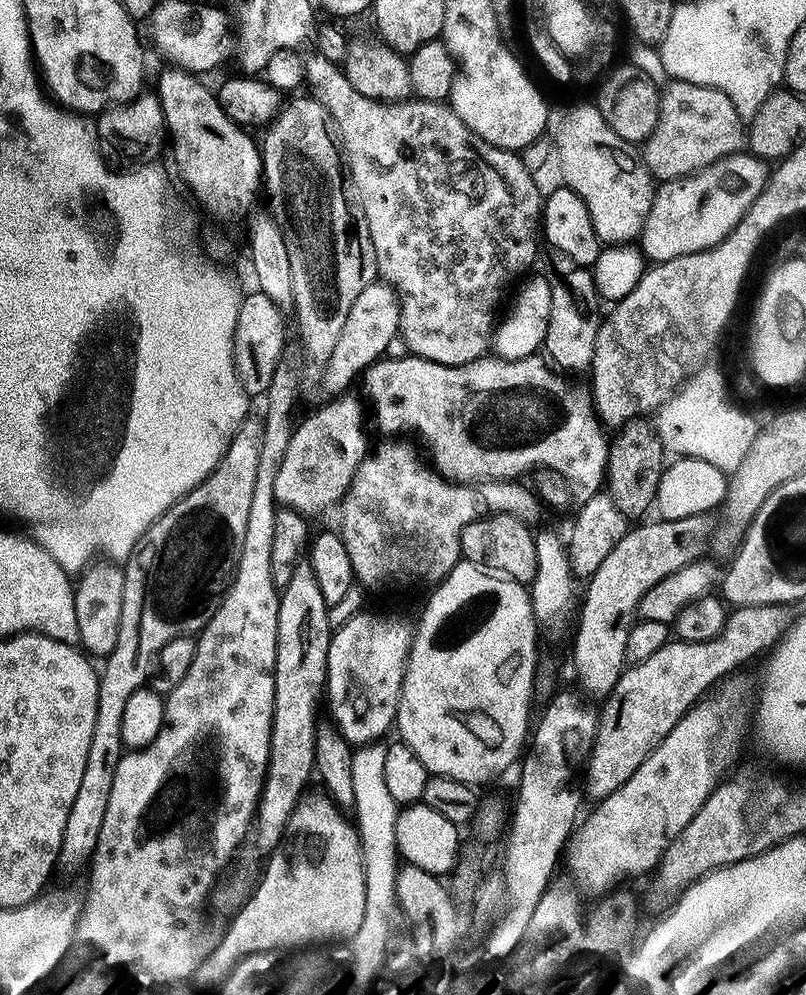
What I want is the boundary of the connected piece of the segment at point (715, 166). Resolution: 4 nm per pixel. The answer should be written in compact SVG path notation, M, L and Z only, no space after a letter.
M746 152L719 155L705 163L702 169L665 179L657 191L653 191L639 231L644 252L654 264L664 263L678 254L693 253L718 245L734 229L742 215L761 192L770 173L770 166L760 158Z

